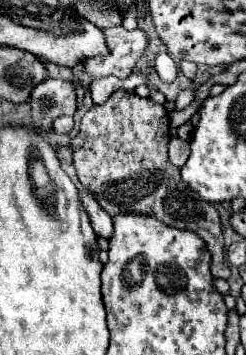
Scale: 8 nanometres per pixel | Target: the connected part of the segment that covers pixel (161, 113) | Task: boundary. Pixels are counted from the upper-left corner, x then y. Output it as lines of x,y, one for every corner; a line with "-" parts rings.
115,91
103,105
93,105
81,119
79,135
71,139
73,165
79,181
111,217
121,213
149,215
169,227
197,233
213,255
213,277
229,279
219,213
213,204
197,199
191,189
181,183
177,167
173,167
167,157
167,143
167,109
151,99
141,99
133,91

